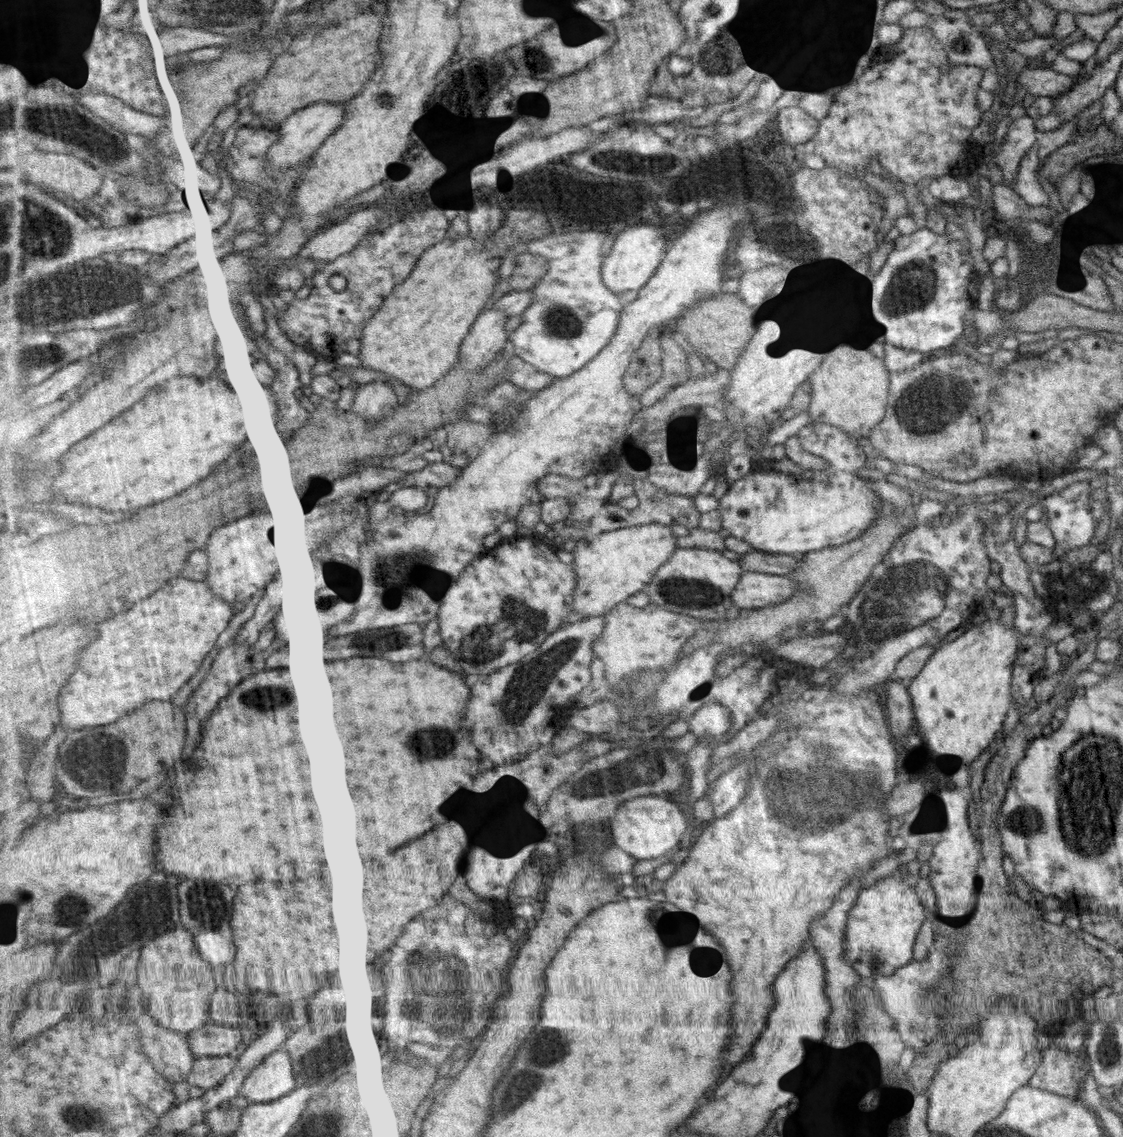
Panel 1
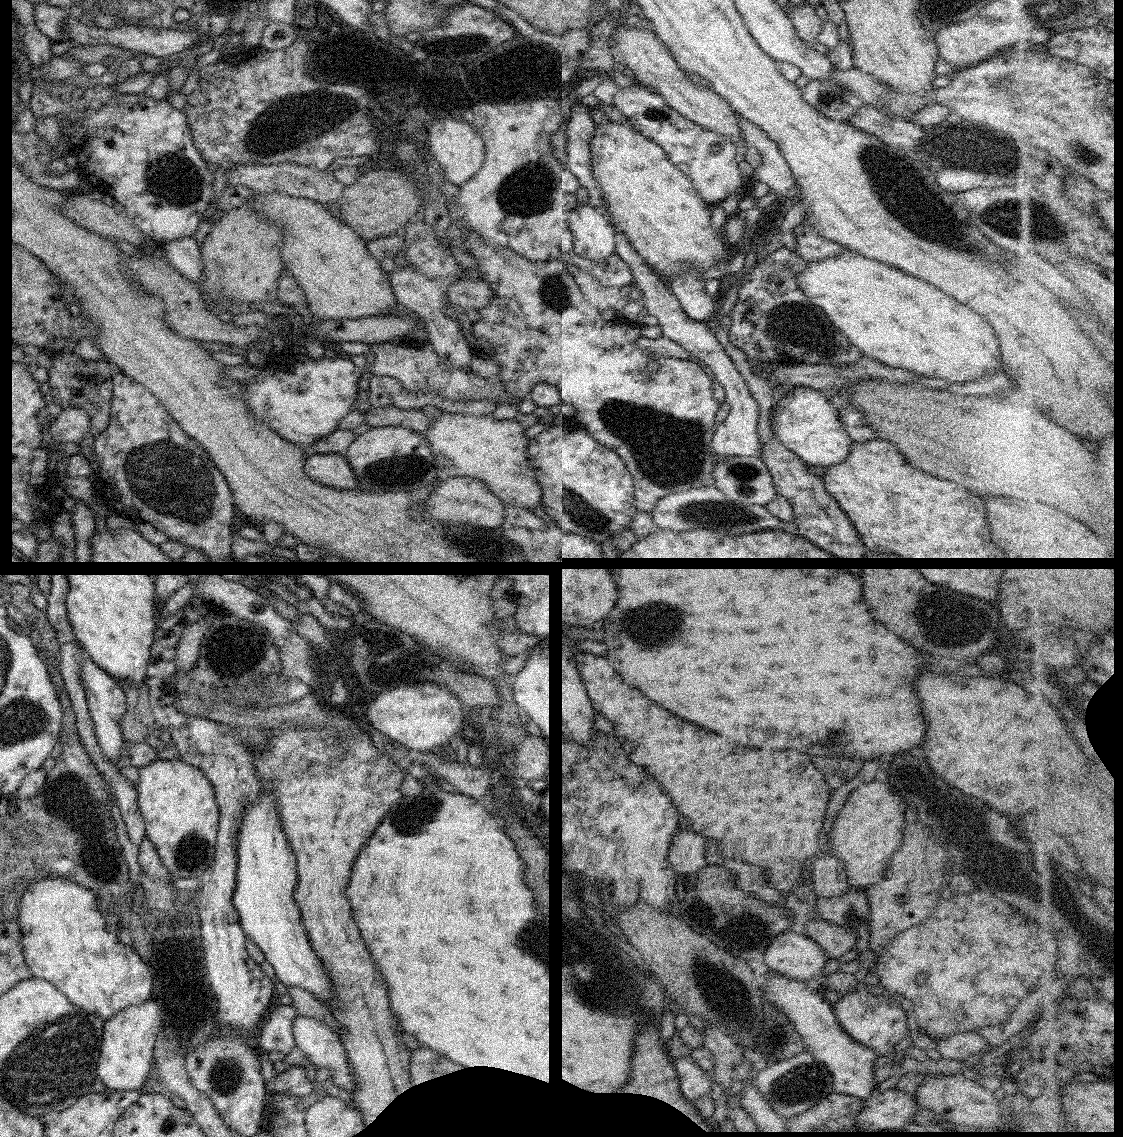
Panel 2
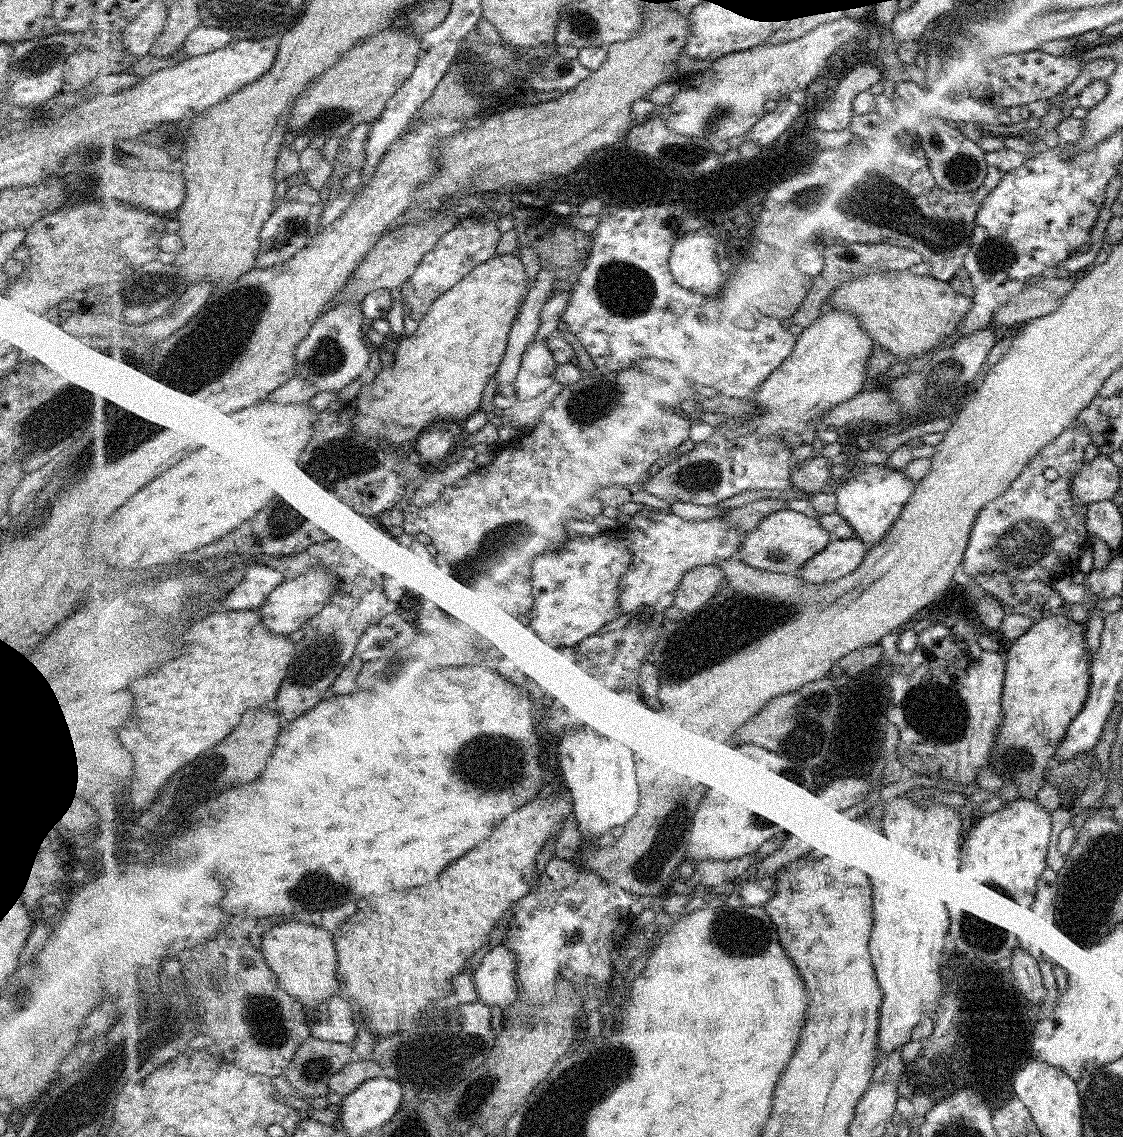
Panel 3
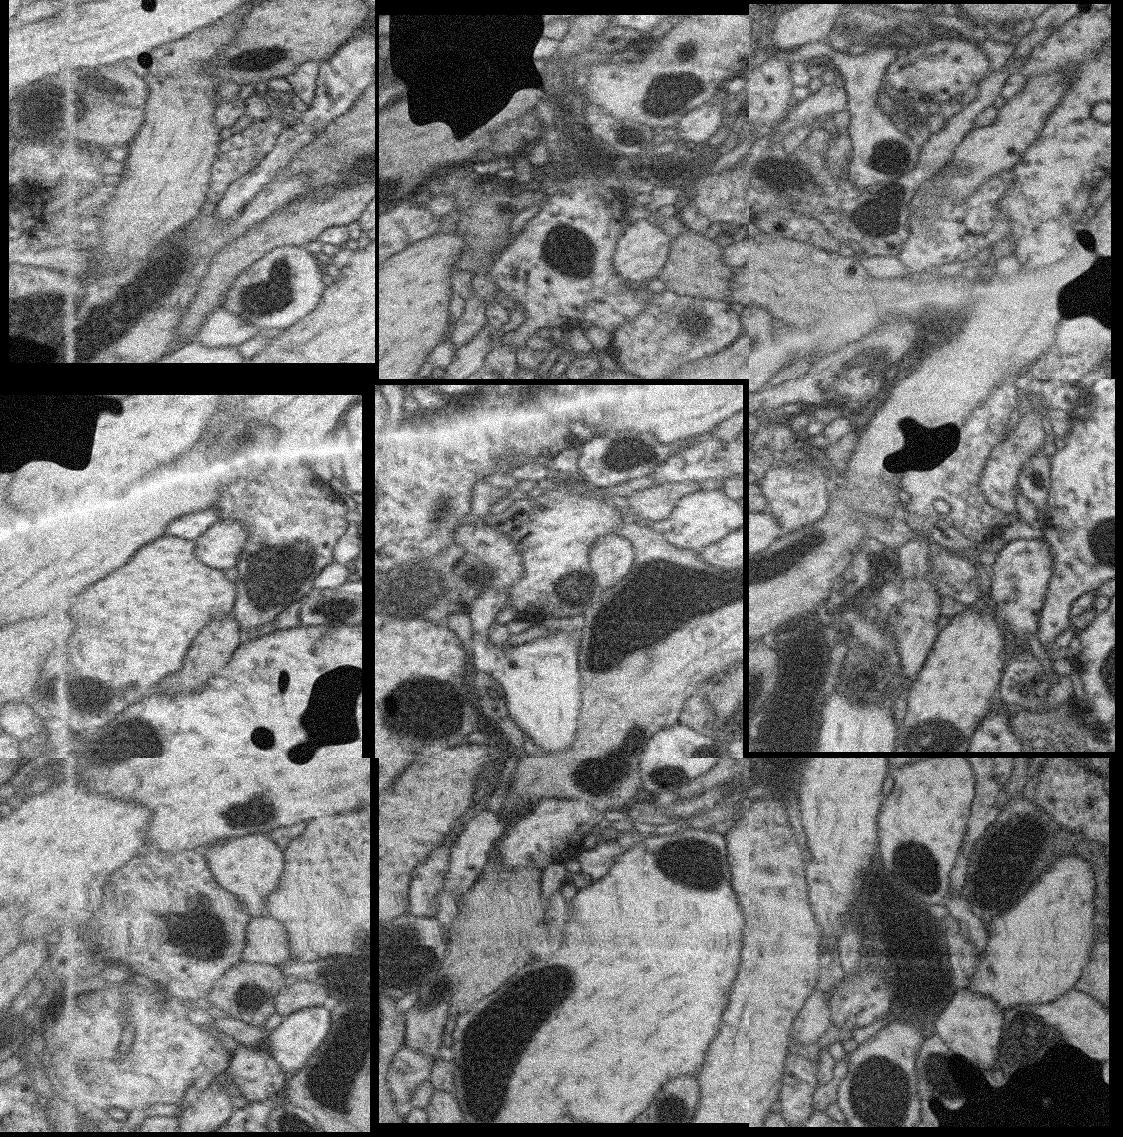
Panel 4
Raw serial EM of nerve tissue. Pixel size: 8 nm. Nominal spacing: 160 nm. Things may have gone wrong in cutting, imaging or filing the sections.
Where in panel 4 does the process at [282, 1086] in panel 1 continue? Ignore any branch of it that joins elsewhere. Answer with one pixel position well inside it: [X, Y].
[290, 1044]

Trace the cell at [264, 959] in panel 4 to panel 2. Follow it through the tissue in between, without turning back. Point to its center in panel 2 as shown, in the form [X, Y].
[826, 875]

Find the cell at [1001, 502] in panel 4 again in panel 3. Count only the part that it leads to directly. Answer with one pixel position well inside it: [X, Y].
[1098, 480]

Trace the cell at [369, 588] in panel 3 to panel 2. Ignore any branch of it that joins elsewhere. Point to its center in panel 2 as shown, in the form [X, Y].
[816, 521]

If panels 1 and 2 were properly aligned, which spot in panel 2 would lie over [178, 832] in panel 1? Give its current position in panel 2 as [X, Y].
[869, 697]

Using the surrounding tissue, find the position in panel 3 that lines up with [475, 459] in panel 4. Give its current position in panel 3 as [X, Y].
[526, 506]

